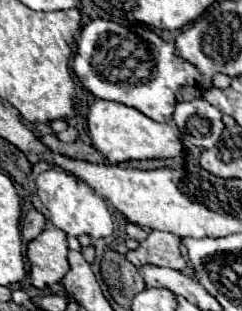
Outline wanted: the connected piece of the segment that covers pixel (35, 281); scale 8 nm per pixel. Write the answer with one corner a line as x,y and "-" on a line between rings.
48,225
36,239
32,239
26,245
32,285
44,289
60,283
68,273
66,255
68,255
68,243
64,231

